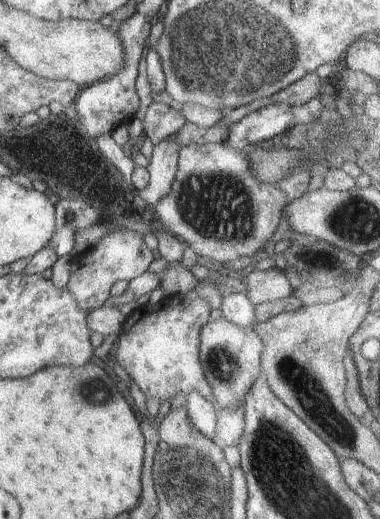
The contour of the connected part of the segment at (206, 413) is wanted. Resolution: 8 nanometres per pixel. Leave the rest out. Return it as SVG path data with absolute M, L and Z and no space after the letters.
M191 391L187 398L187 415L189 415L189 421L195 427L195 431L199 431L207 439L220 444L216 437L217 407L211 401L207 401L205 397L201 397L197 391Z

